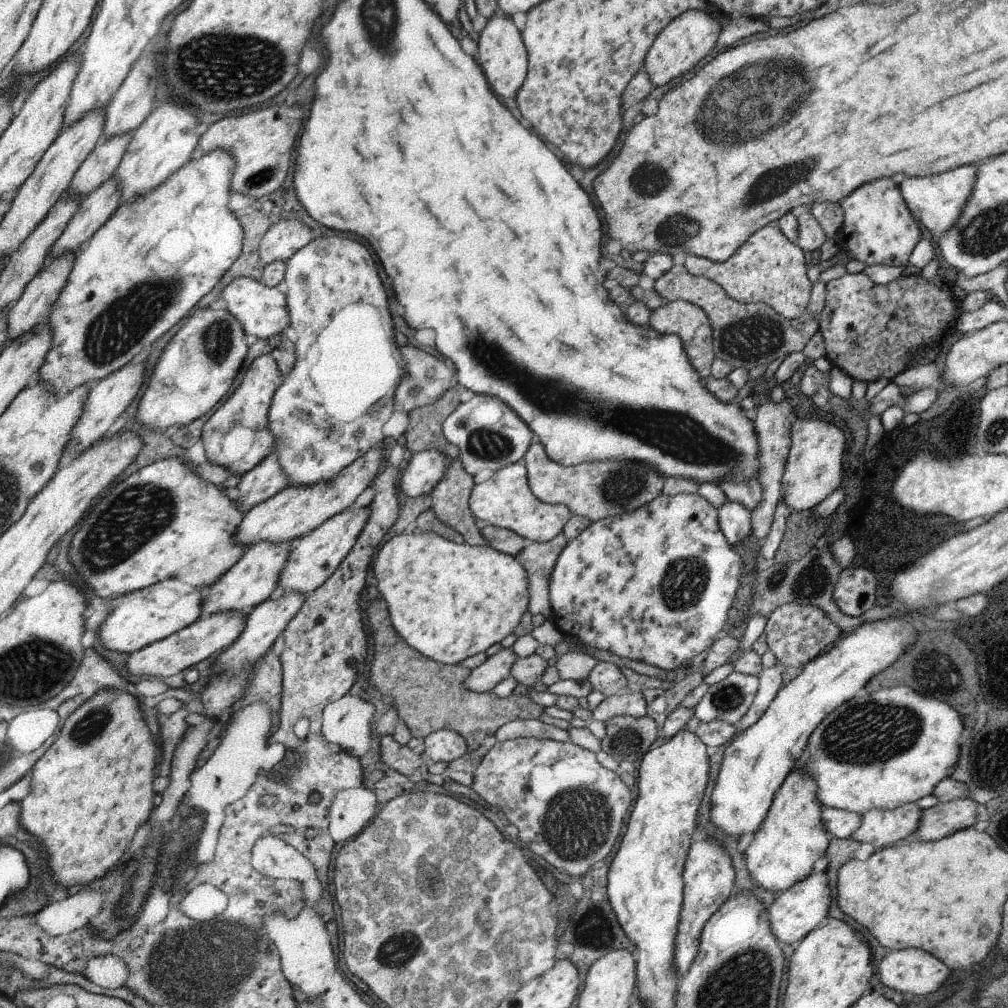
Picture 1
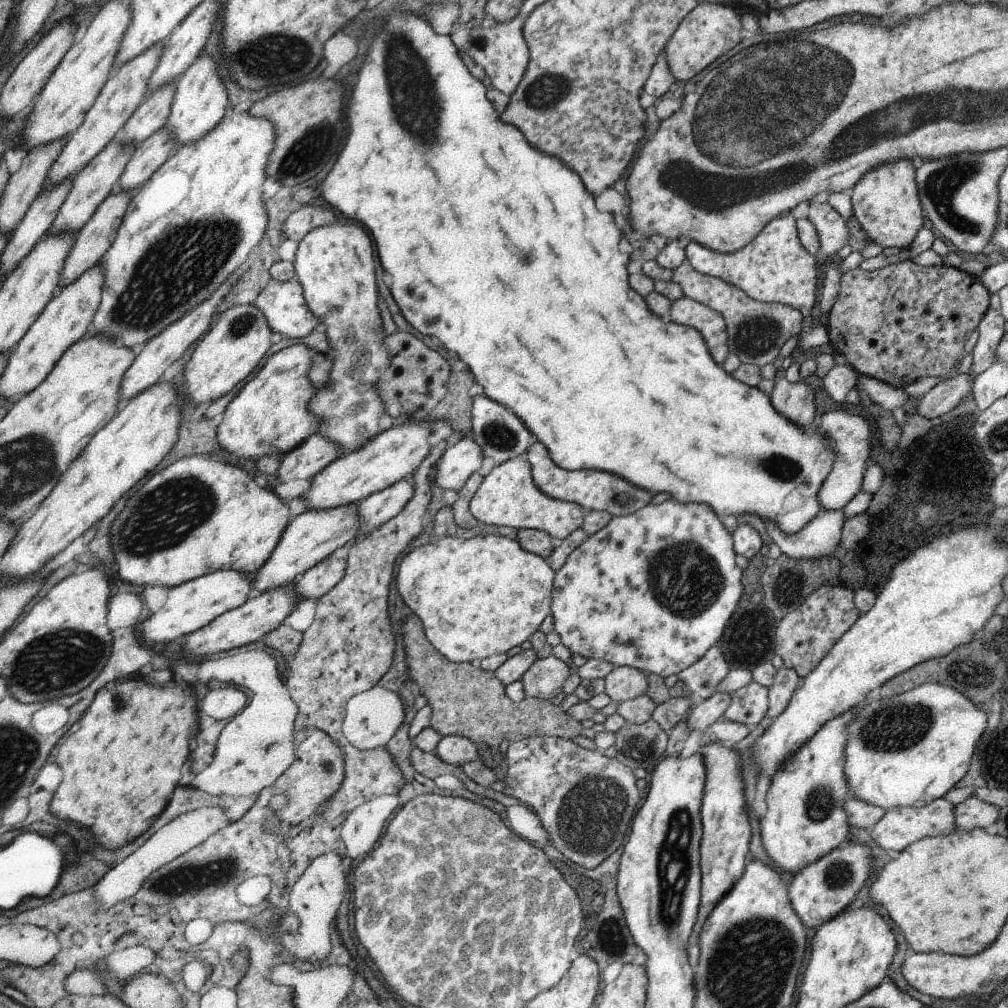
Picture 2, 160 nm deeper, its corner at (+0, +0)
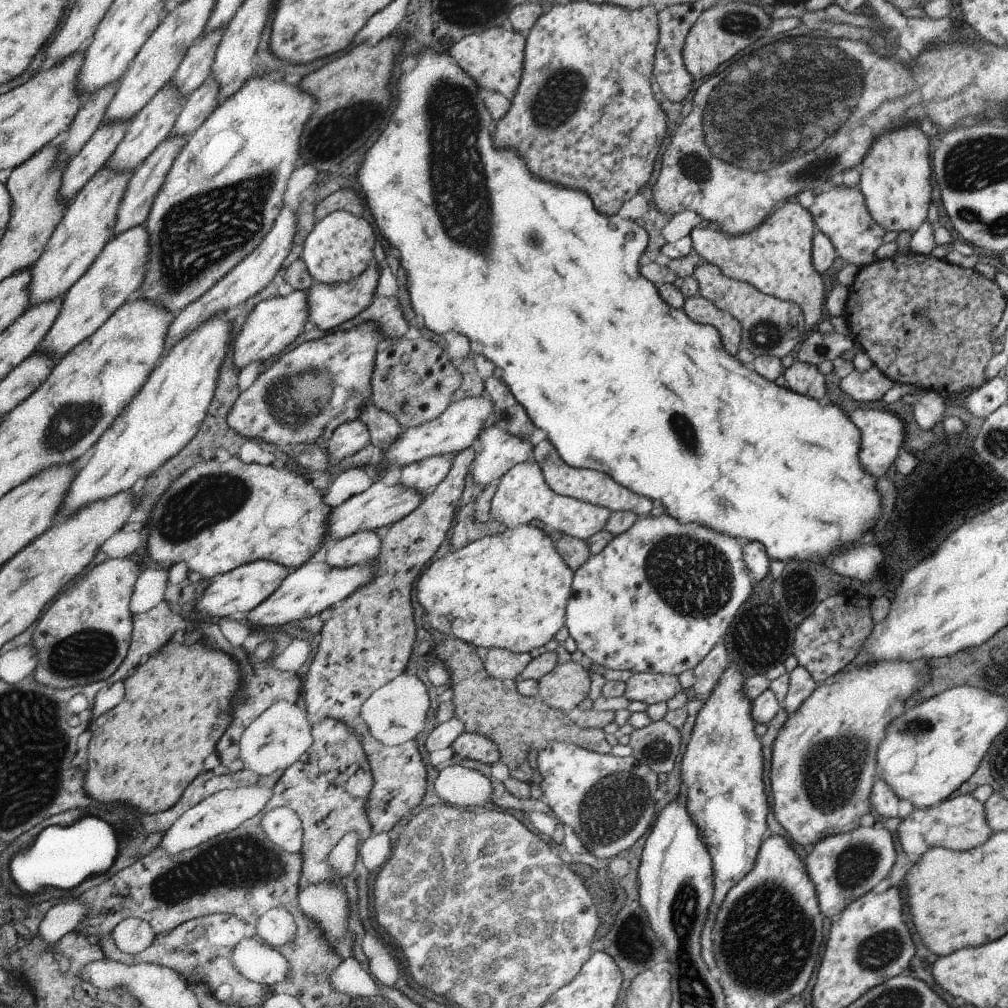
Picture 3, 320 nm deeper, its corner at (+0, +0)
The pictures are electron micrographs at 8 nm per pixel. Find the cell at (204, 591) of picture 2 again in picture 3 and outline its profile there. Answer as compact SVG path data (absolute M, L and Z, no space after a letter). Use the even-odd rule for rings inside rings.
M259 560L239 566L224 573L216 582L202 586L200 591L205 594L198 601L197 608L200 612L206 612L206 616L214 616L216 619L227 616L232 620L242 621L244 614L248 614L274 594L291 572L292 569L287 566L269 560Z

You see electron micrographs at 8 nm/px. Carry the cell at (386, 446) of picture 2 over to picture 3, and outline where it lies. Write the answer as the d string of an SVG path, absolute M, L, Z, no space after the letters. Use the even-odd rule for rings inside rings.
M483 392L479 397L464 397L459 401L454 400L450 403L450 406L435 420L431 422L424 423L417 428L406 429L403 434L391 444L391 446L386 450L382 451L384 457L380 462L381 468L387 468L382 474L385 474L390 470L390 460L398 460L402 464L403 468L407 464L412 464L413 462L430 458L436 455L441 454L450 454L450 453L459 453L465 448L472 447L476 445L476 440L481 435L481 432L484 428L484 420L490 416L490 413L493 411L494 401L491 399L491 396Z

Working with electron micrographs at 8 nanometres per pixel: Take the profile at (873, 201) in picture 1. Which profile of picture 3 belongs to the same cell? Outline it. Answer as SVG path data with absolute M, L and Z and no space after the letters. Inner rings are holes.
M914 124L900 130L887 130L875 138L860 164L859 187L865 196L867 210L887 231L916 232L927 220L934 185L928 146L926 134Z

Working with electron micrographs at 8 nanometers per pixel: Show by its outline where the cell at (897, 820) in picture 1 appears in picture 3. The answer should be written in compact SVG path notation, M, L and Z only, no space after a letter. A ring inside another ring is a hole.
M970 795L952 796L932 807L916 807L908 818L899 821L898 826L891 831L894 831L896 844L912 856L922 856L926 850L936 846L950 850L970 850L984 844L992 836L993 831L984 816L984 804L976 798Z

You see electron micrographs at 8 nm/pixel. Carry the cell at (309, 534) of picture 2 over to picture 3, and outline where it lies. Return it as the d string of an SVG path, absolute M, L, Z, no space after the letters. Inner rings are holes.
M379 479L377 482L373 482L368 490L349 498L344 504L331 510L329 531L326 534L325 544L333 541L334 538L350 537L355 532L382 528L382 526L402 520L413 510L416 510L416 507L424 502L424 499L424 493L417 491L414 487L404 486L402 481L388 486Z

